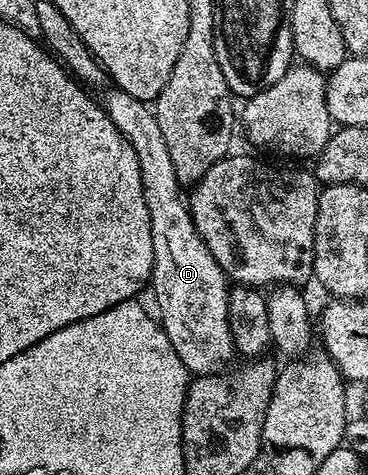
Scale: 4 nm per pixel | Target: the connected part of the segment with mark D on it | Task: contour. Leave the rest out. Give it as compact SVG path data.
M117 87L107 88L103 95L101 106L115 127L130 141L139 159L143 197L150 213L151 240L154 244L150 285L160 311L159 315L157 309L161 327L191 374L217 372L223 368L224 361L236 353L229 327L229 280L193 225L187 202L183 194L180 195L182 184L177 181L170 151L151 106Z

